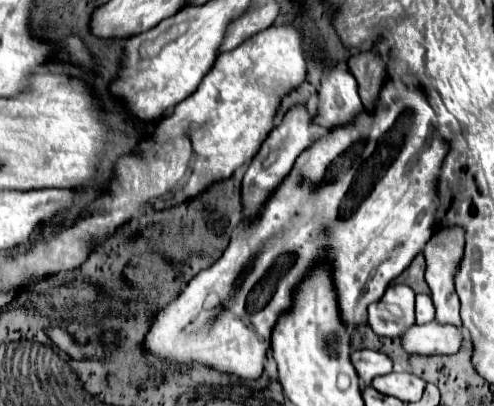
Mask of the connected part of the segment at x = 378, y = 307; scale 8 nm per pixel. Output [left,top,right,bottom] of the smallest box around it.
[367,283,415,337]

